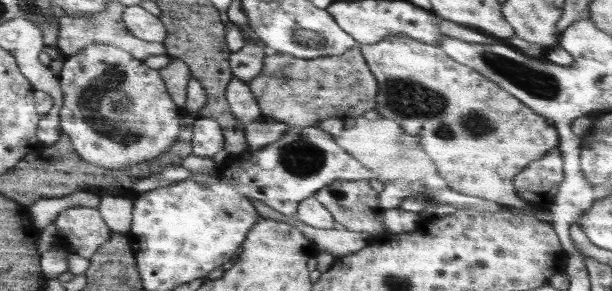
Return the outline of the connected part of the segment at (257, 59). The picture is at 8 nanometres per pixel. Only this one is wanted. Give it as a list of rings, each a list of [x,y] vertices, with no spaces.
[[[253,32],[251,40],[245,41],[238,50],[231,52],[229,65],[232,76],[249,83],[263,69],[265,58],[265,44]]]

